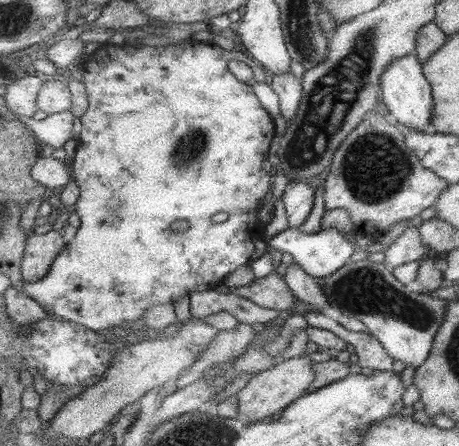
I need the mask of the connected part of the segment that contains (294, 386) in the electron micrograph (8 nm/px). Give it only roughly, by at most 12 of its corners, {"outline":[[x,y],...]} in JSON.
{"outline":[[308,353],[256,374],[240,418],[269,421],[318,378]]}

